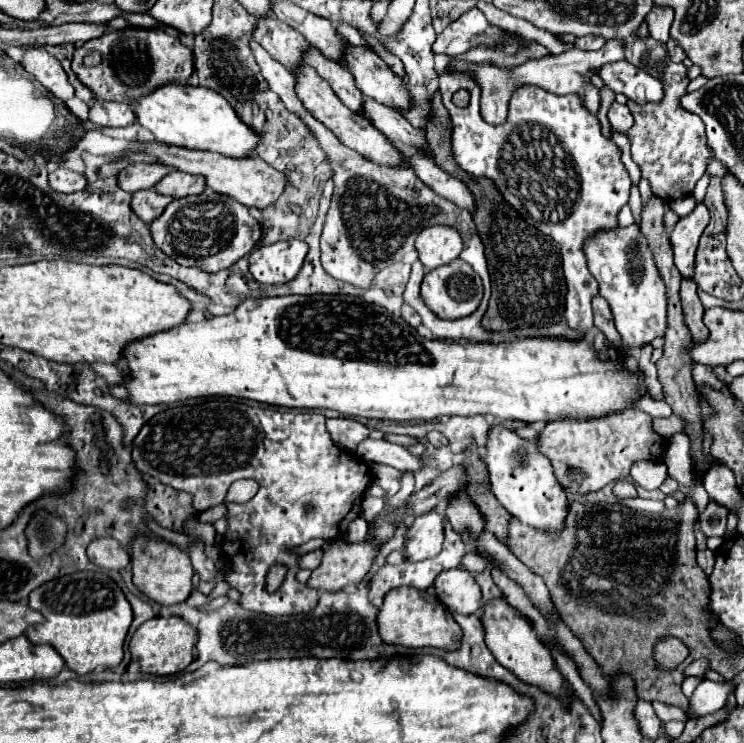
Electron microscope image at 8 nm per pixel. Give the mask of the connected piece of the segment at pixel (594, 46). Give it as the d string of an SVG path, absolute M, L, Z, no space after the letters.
M584 36L584 38L578 38L574 46L580 50L600 50L604 44L606 40L602 36Z

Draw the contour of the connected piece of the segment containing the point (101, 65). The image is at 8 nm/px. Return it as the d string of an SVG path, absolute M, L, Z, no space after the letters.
M134 28L114 30L76 48L72 58L72 70L84 86L88 86L96 98L132 104L138 96L160 88L162 84L186 84L194 72L192 50L180 42L178 36L164 28Z

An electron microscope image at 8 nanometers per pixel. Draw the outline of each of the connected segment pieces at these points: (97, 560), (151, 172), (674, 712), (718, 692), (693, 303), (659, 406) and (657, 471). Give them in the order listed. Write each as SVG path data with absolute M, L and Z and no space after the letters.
M110 538L92 540L88 546L88 556L96 566L102 568L120 570L130 564L130 554L126 552L126 548L122 548L118 540L110 540Z
M132 164L118 174L118 186L130 194L138 190L148 190L170 170L174 168L168 168L162 164Z
M652 702L652 706L654 706L658 718L664 720L664 722L670 722L670 720L682 720L682 722L686 722L686 720L688 720L688 716L686 716L680 708L676 708L676 706L672 706L672 704Z
M702 680L694 690L688 710L688 716L704 716L718 712L728 696L728 684L716 684L712 680Z
M682 278L682 288L680 288L680 298L682 298L682 310L686 324L692 332L694 340L702 340L706 336L706 326L702 326L702 316L704 316L704 306L696 294L698 286L692 278Z
M644 395L636 403L635 407L648 413L653 418L656 417L669 417L673 412L670 406L664 400L655 401L648 395Z
M646 460L646 462L636 462L632 468L630 468L630 476L632 480L646 488L646 490L656 490L660 488L660 484L664 482L668 470L666 470L666 464L664 462L652 462L652 460Z

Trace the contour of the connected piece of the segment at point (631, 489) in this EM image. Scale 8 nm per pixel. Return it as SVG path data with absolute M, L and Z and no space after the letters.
M620 480L613 488L613 493L620 499L636 498L638 493L633 483Z

